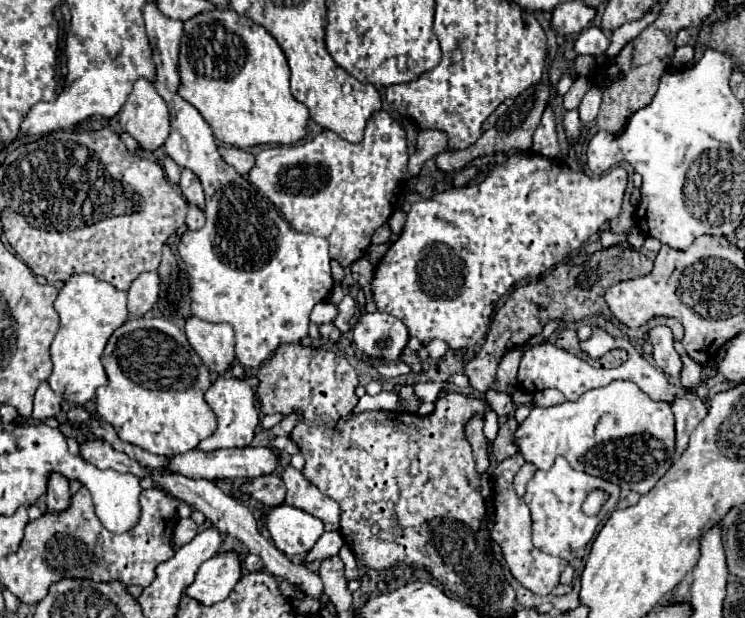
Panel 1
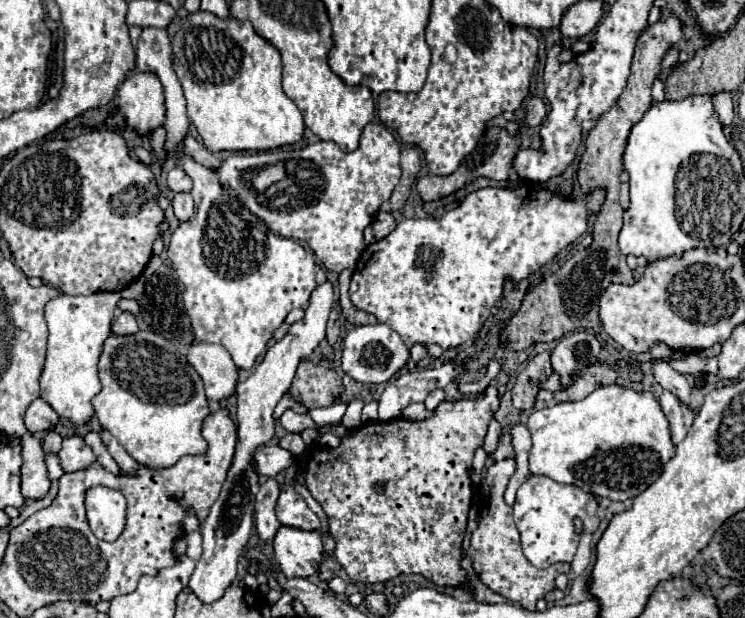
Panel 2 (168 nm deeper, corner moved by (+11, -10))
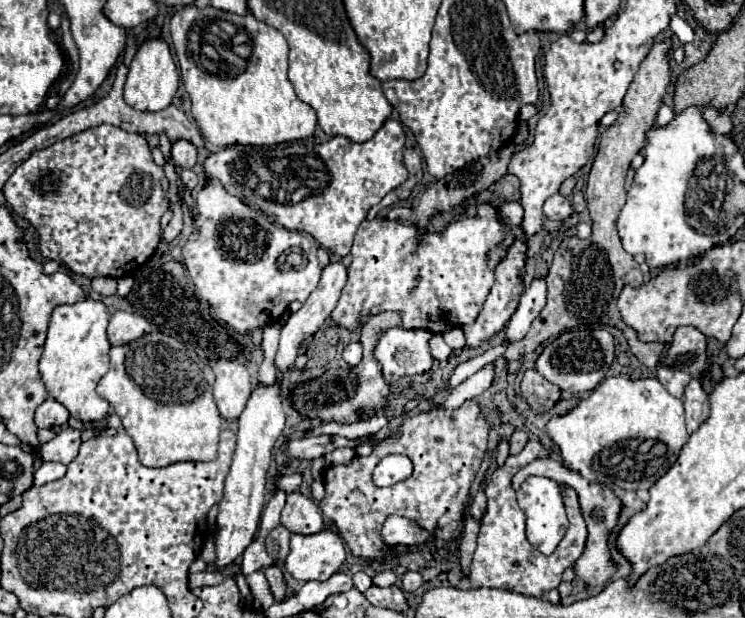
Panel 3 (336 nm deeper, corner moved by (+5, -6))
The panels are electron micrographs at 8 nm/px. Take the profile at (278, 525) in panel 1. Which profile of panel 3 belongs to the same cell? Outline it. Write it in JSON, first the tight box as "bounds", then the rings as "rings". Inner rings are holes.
{"bounds":[285,530,345,580],"rings":[[[321,530],[317,534],[291,534],[291,548],[285,560],[285,570],[295,580],[317,580],[331,578],[345,562],[345,548],[337,534]]]}

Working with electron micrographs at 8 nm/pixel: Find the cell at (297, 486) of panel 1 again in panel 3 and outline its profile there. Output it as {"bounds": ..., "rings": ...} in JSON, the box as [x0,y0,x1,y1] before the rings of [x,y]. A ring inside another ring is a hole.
{"bounds":[281,492,325,534],"rings":[[[299,492],[287,494],[287,502],[281,512],[281,524],[295,534],[315,534],[325,526],[319,506]]]}

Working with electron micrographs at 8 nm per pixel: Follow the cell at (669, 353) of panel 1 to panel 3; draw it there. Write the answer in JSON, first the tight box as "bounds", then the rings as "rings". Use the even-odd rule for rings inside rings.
{"bounds":[683,380,709,434],"rings":[[[689,380],[683,392],[683,406],[685,406],[685,420],[687,420],[687,432],[693,434],[709,416],[709,400],[703,392],[699,380]]]}

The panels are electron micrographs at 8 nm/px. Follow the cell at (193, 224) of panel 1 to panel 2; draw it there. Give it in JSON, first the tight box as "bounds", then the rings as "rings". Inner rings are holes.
{"bounds":[173,192,193,222],"rings":[[[177,192],[173,196],[173,210],[175,210],[175,216],[179,218],[179,222],[185,222],[193,216],[193,198],[189,192]]]}

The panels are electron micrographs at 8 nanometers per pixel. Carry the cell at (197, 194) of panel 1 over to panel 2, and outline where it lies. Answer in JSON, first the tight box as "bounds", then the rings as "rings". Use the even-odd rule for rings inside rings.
{"bounds":[167,166,191,192],"rings":[[[175,166],[169,174],[167,174],[167,184],[169,184],[169,188],[173,190],[173,192],[191,192],[191,180],[189,180],[189,176],[179,168],[179,166]]]}

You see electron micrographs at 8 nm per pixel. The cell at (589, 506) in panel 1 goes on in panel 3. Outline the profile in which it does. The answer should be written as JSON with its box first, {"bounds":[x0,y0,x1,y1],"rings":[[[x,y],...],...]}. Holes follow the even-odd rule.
{"bounds":[469,440,587,598],"rings":[[[529,440],[523,452],[509,456],[507,462],[497,468],[487,484],[487,510],[481,520],[481,530],[477,538],[477,550],[473,554],[473,564],[469,568],[469,582],[473,588],[499,588],[509,592],[519,592],[525,596],[541,596],[545,598],[549,590],[557,588],[561,584],[561,574],[565,568],[573,568],[575,560],[583,554],[585,542],[587,542],[587,524],[581,514],[579,498],[573,488],[563,488],[563,502],[567,504],[567,516],[569,516],[569,530],[563,536],[559,548],[551,556],[543,556],[541,552],[535,552],[535,548],[525,538],[525,516],[521,508],[517,506],[515,490],[511,488],[511,476],[525,464],[529,464],[535,458],[547,456],[547,450],[537,442]]]}

